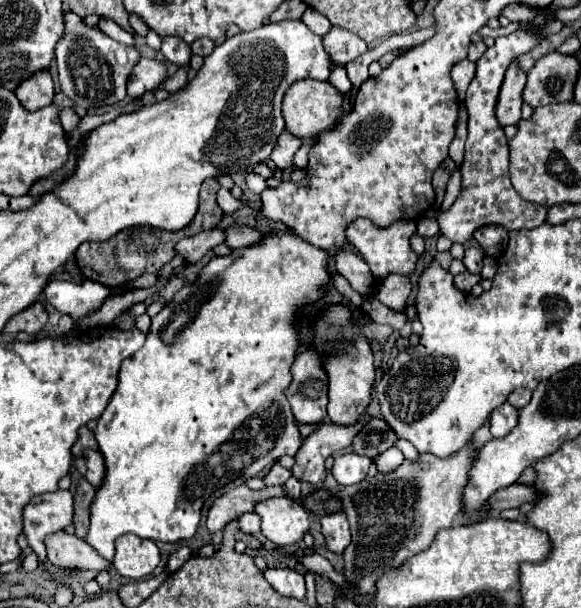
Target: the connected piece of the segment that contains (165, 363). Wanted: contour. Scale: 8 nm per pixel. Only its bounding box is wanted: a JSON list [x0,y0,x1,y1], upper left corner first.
[84,232,330,562]

